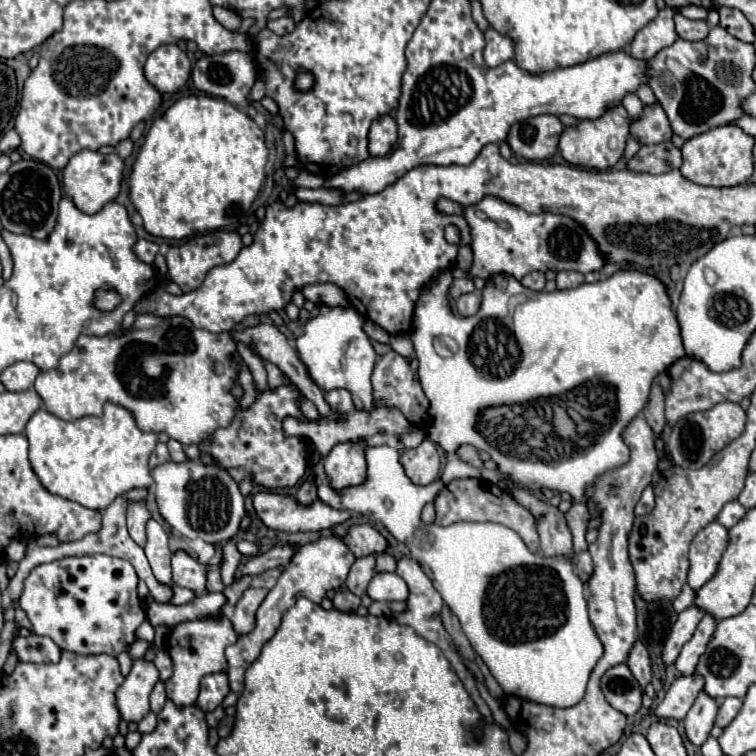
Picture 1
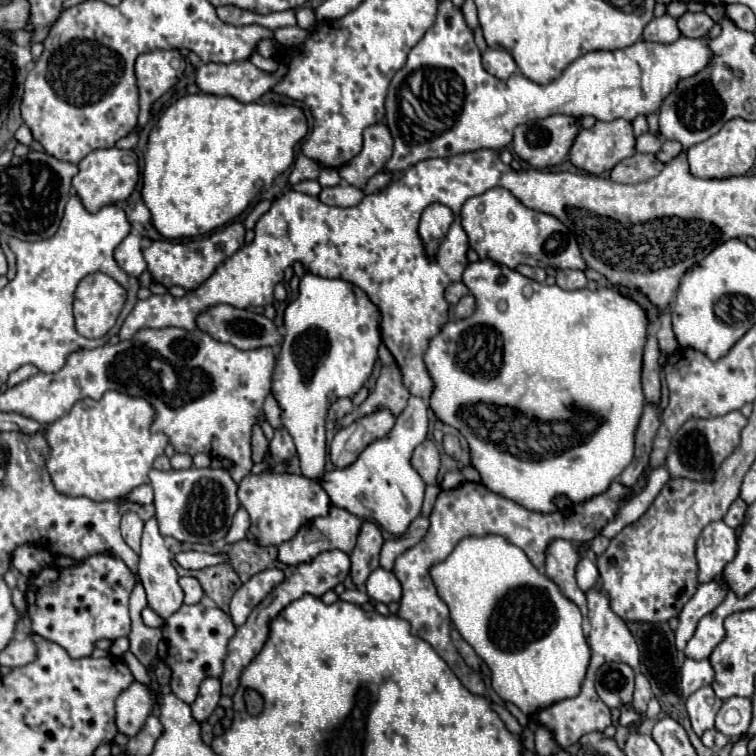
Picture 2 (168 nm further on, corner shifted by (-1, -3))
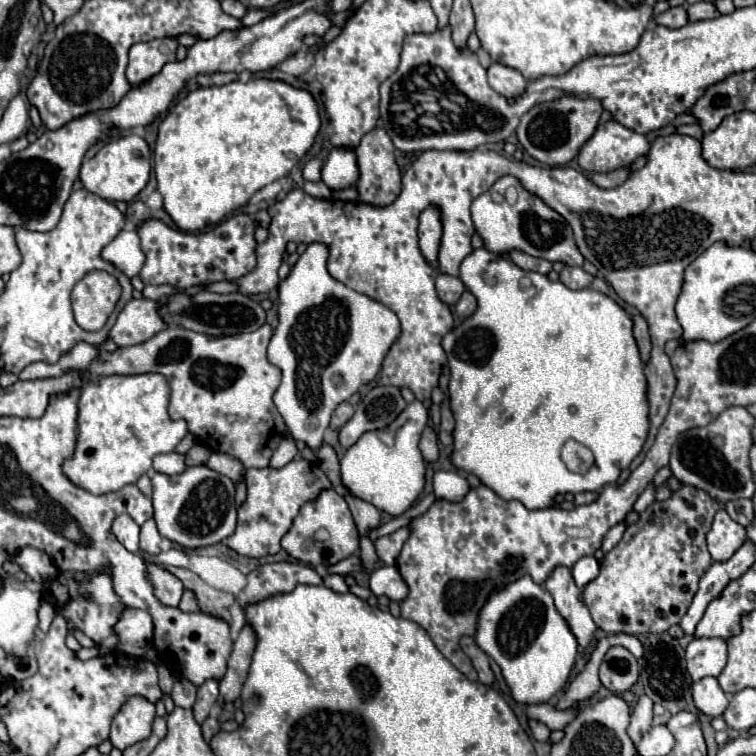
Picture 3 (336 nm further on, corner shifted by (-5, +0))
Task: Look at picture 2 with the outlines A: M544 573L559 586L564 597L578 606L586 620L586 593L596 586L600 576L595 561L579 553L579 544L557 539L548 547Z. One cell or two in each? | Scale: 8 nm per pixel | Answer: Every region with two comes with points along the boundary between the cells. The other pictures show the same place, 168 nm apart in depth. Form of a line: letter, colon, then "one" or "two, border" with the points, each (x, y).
A: two, border (582, 555), (575, 565), (574, 578), (577, 585), (585, 593)

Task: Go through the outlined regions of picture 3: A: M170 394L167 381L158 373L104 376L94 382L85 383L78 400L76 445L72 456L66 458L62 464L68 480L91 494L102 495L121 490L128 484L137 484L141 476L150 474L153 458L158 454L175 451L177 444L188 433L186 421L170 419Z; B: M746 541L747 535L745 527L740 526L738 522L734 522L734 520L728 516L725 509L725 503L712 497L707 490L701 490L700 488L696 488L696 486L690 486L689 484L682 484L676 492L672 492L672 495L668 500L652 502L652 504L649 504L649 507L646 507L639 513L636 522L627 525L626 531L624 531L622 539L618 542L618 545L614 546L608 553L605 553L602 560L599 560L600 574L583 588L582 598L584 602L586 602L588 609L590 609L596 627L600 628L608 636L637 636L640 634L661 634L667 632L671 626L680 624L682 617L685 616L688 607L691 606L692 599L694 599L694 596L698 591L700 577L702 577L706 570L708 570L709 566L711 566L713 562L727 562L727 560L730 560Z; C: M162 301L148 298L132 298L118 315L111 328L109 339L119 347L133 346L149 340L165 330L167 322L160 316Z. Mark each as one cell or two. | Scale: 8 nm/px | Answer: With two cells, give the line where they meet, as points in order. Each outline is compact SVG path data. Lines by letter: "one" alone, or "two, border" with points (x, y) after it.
A: one
B: two, border (724, 509), (720, 509), (713, 516), (709, 530), (705, 534), (707, 551), (713, 561)
C: one

